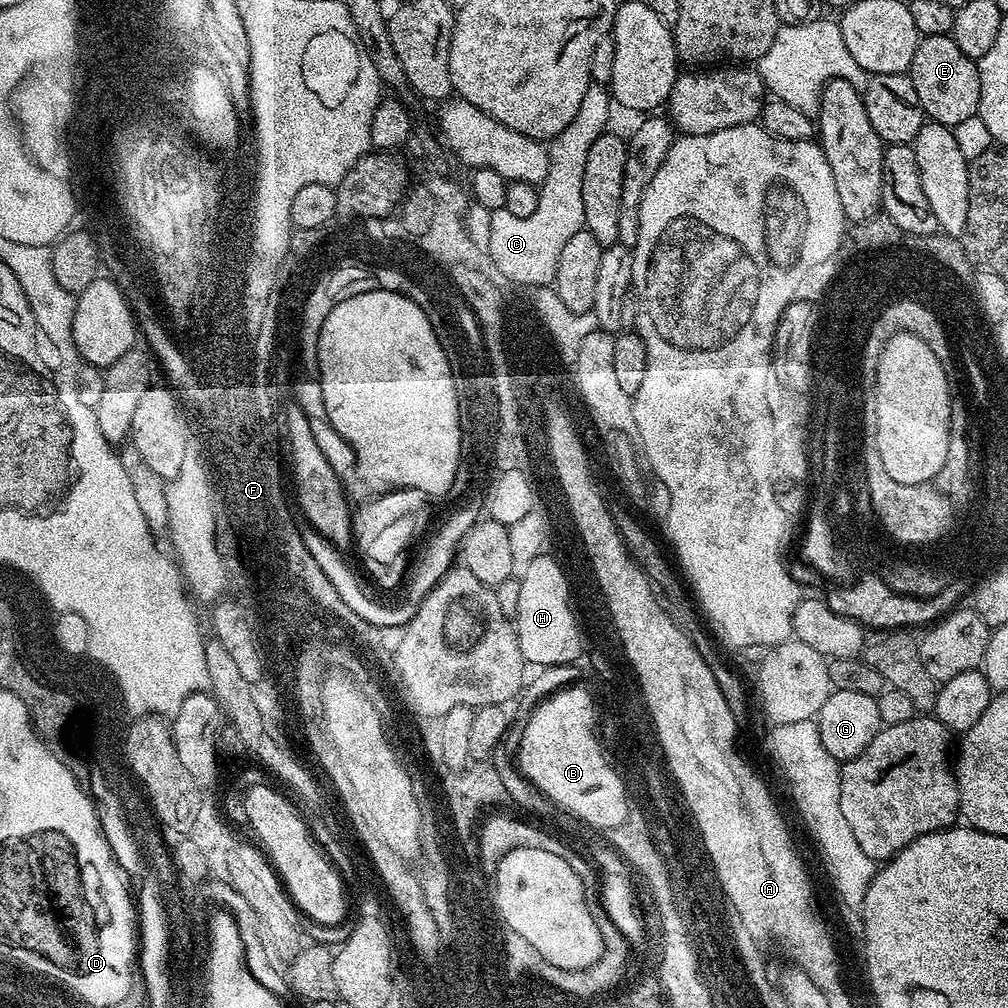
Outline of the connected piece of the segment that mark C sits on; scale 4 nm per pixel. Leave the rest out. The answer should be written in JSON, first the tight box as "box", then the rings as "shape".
{"box":[487,84,614,285],"shape":[[[589,84],[586,95],[578,105],[578,114],[574,114],[574,122],[547,141],[548,173],[538,186],[539,208],[536,209],[536,215],[529,220],[513,219],[507,214],[487,217],[491,267],[497,273],[508,275],[513,285],[553,283],[555,265],[562,255],[562,246],[566,246],[567,240],[584,227],[582,174],[586,166],[586,154],[590,154],[590,146],[594,146],[597,138],[609,131],[608,119],[612,116],[612,108],[614,101],[609,89],[603,84]]]}

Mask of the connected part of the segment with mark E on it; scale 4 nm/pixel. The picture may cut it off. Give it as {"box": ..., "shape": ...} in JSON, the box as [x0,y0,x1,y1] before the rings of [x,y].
{"box":[910,35,980,126],"shape":[[[951,35],[923,37],[918,50],[914,50],[910,75],[918,102],[922,102],[922,110],[931,123],[955,126],[979,113],[980,69],[977,61],[958,50]]]}

